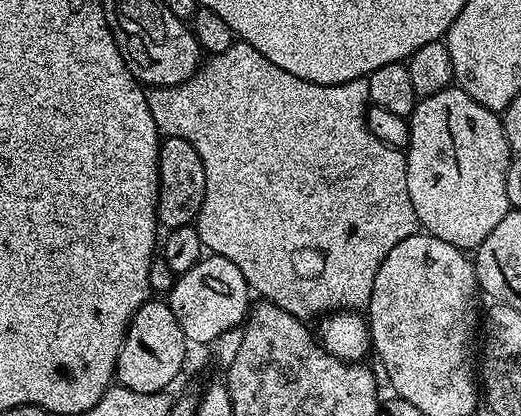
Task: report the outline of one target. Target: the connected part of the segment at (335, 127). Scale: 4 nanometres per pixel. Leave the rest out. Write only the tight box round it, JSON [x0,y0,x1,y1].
[146,41,419,321]

